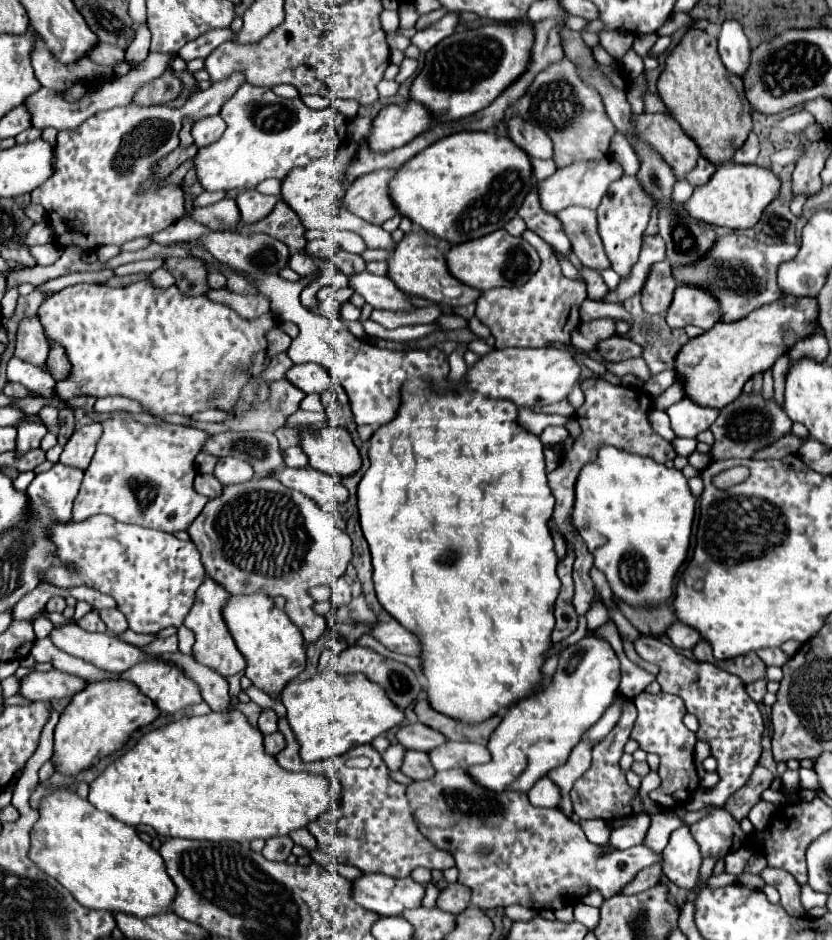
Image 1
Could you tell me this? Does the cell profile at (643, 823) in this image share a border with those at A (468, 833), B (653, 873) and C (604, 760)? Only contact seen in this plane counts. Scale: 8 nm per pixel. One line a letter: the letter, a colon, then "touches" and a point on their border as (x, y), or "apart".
A: touches (624, 848)
B: apart
C: touches (633, 814)

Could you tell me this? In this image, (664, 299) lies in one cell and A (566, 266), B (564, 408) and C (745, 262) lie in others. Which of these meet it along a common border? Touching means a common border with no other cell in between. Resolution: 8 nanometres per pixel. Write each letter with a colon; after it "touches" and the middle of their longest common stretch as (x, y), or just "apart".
A: apart
B: apart
C: touches (674, 276)

